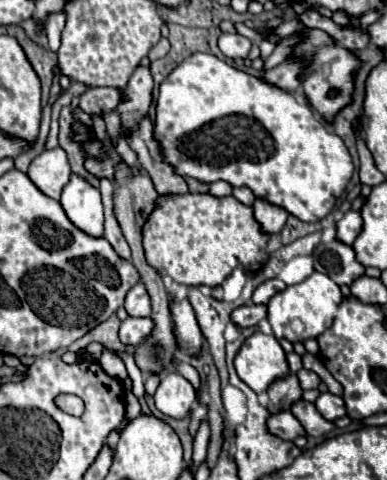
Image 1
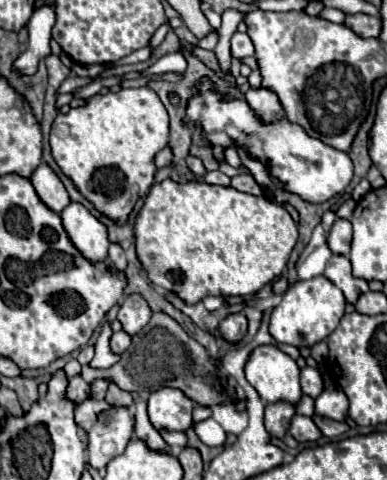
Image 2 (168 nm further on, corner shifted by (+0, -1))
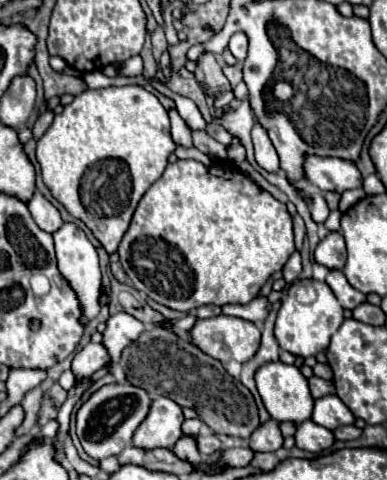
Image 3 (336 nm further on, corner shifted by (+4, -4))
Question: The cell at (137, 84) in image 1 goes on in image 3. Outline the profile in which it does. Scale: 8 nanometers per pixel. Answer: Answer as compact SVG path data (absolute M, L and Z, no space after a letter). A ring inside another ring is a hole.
M107 87L107 89L87 89L79 93L73 103L55 115L53 125L37 141L37 161L43 171L43 181L51 189L53 197L65 205L65 209L81 219L109 255L117 253L123 233L127 231L133 211L143 197L143 193L161 177L167 167L167 157L175 151L173 139L169 135L169 115L159 99L143 87Z

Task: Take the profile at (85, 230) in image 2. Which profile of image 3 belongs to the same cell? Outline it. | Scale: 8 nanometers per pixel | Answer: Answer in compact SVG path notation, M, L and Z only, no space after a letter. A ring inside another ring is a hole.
M63 223L63 227L53 233L53 239L55 239L59 271L73 285L73 291L77 293L77 297L81 297L81 305L83 305L81 321L87 323L93 317L97 317L101 311L101 305L97 301L99 299L99 287L101 287L101 269L99 269L97 249L91 245L85 231L81 227L77 227L75 223Z

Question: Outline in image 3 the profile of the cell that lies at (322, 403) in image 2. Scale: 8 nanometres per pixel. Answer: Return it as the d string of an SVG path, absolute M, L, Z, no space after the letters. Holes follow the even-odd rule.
M335 393L325 395L325 397L319 397L315 401L311 419L317 425L325 427L325 429L335 429L339 425L351 425L355 421L353 413L345 407L345 403Z

